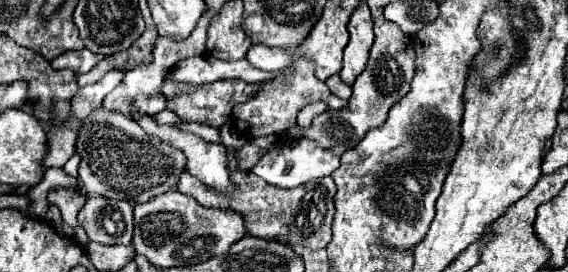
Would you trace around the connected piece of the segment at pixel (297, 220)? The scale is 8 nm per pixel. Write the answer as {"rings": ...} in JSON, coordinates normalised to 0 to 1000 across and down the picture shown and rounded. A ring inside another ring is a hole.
{"rings":[[[438,625],[410,632],[407,662],[417,676],[417,706],[410,721],[379,721],[371,699],[350,676],[343,647],[329,632],[315,647],[315,676],[308,691],[326,721],[343,728],[361,765],[410,772],[424,787],[431,809],[431,846],[442,868],[491,875],[498,890],[509,890],[519,912],[530,912],[530,904],[572,912],[583,890],[583,809],[590,787],[590,669],[583,647],[572,647],[569,662],[548,662],[512,699],[484,691]]]}

